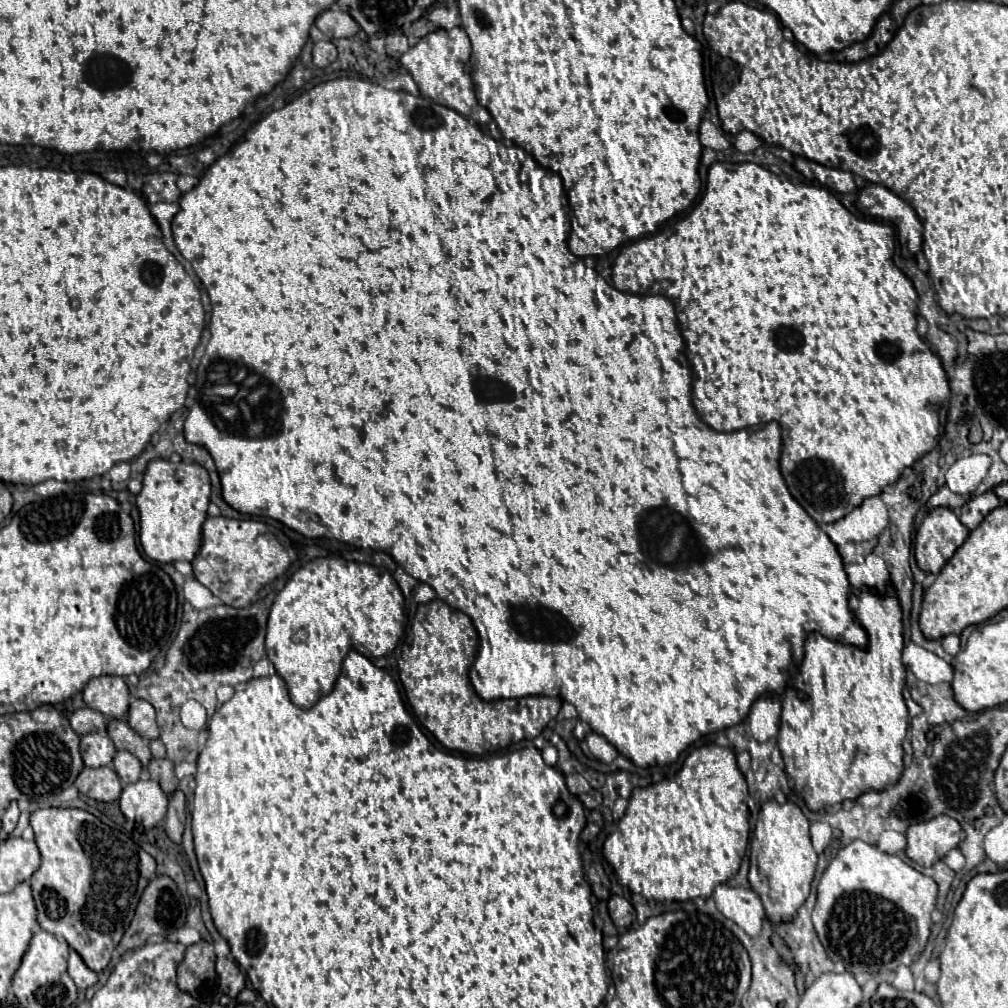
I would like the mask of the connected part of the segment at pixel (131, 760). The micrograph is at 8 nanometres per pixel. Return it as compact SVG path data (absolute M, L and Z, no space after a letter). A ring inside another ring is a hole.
M118 751L116 757L114 757L114 761L112 761L112 767L118 773L122 785L138 781L140 773L142 773L142 765L140 765L138 757L132 755L132 753L128 753L128 751Z

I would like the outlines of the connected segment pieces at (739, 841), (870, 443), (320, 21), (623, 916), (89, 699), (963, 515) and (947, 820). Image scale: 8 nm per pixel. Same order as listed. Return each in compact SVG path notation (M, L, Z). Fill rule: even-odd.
M704 745L694 749L674 779L658 785L634 789L628 809L618 823L618 833L604 841L604 857L614 867L622 885L644 899L654 901L688 901L694 897L710 897L714 887L726 883L738 873L740 861L746 853L750 823L746 807L748 787L736 765L736 755L728 747Z
M714 163L708 171L708 183L706 183L706 191L700 199L700 203L692 209L690 215L686 215L682 221L678 221L672 231L660 231L656 235L648 235L644 237L642 241L638 241L636 247L628 245L626 247L628 253L634 251L636 257L638 257L638 279L640 279L640 287L642 287L642 293L650 293L650 295L664 295L668 297L674 307L676 307L676 315L678 315L678 321L680 321L680 331L682 331L682 337L686 341L686 357L688 357L689 363L692 368L692 373L698 374L693 375L696 379L692 379L692 387L694 387L694 395L692 395L692 403L698 411L698 415L702 417L704 423L708 423L712 429L716 431L736 431L736 429L746 429L746 427L752 427L752 425L760 425L760 423L768 423L768 421L778 421L784 429L790 429L790 431L784 431L786 435L782 435L782 457L780 457L780 471L782 471L782 477L792 493L792 497L806 509L806 513L818 521L818 523L834 523L838 519L842 519L846 513L850 513L856 505L860 505L866 497L874 497L874 495L880 495L882 489L890 483L896 483L902 469L906 467L912 467L922 455L926 455L928 451L936 449L938 445L938 437L940 437L940 421L938 421L938 407L942 407L942 403L948 401L950 397L950 389L948 389L948 377L944 373L944 367L942 367L942 361L940 357L936 357L936 353L926 345L926 341L918 335L916 331L916 305L918 305L918 295L914 291L914 285L912 281L894 265L892 257L894 257L894 249L896 249L896 241L894 241L894 227L888 225L883 221L878 220L865 220L861 217L857 217L853 213L850 213L828 189L824 187L814 187L814 185L794 185L790 181L786 181L784 177L780 179L778 175L774 175L772 171L756 165L756 163Z
M332 7L328 11L324 11L318 19L316 19L316 27L324 33L326 39L342 39L342 37L354 37L360 27L358 23L344 11L340 11L338 7Z
M612 895L608 899L608 909L610 909L610 917L616 927L628 927L636 917L636 911L630 905L630 901L624 897L618 897L618 895Z
M102 675L90 679L84 689L84 703L90 709L104 713L108 719L122 719L130 705L130 693L124 677Z
M986 491L982 495L976 495L960 507L960 521L968 529L974 529L998 505L1000 505L1000 499L994 495L994 491Z
M940 815L930 821L910 825L906 831L906 839L906 855L922 867L932 867L936 861L944 859L948 851L960 845L962 827L956 819Z

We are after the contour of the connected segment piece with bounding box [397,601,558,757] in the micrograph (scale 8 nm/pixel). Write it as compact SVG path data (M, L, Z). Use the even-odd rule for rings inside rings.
M432 601L428 605L418 605L412 627L401 644L397 663L399 679L418 721L446 749L482 757L500 753L510 743L538 737L546 723L556 717L558 699L540 695L494 703L482 701L468 679L476 651L478 631L474 629L472 619L458 609L448 607L444 601Z

